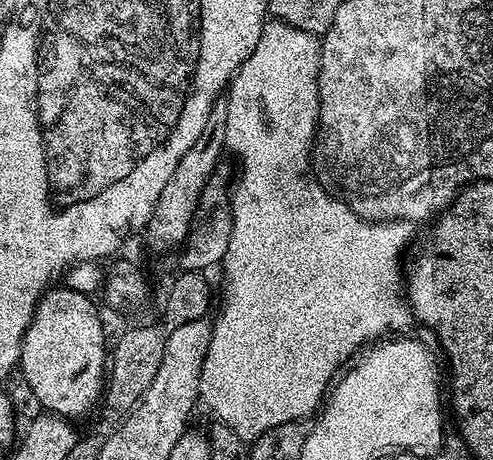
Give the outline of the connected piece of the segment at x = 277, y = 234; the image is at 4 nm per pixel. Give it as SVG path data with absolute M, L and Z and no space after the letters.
M269 19L266 20L263 31L259 35L259 43L255 43L255 51L251 51L249 58L241 64L239 71L227 86L229 101L224 102L227 115L225 143L228 152L233 152L241 160L241 178L238 179L237 186L231 189L233 230L231 243L227 247L223 262L225 298L221 301L221 314L213 321L211 347L203 359L199 397L203 405L205 401L206 407L217 416L218 422L229 425L231 431L235 431L235 435L239 435L247 443L255 442L265 432L281 424L300 421L316 414L327 390L334 384L339 370L358 350L392 334L389 333L392 329L403 328L408 321L411 321L411 310L406 294L403 292L401 248L412 239L414 226L408 221L363 220L359 215L355 215L355 211L351 211L351 207L347 207L330 195L311 172L313 142L317 136L317 72L320 66L321 42L314 34L303 31L299 27L291 27L286 21Z

